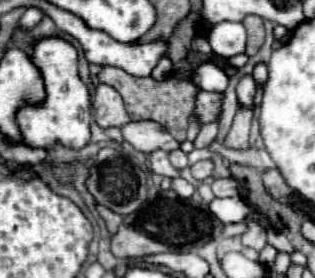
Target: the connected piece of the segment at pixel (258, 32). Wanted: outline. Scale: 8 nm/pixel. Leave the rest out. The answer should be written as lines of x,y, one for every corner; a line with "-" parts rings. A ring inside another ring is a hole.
246,16
242,24
250,32
250,56
254,56
260,50
260,46
264,44
264,24
262,24
262,18

